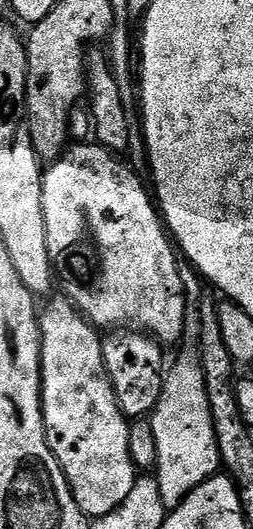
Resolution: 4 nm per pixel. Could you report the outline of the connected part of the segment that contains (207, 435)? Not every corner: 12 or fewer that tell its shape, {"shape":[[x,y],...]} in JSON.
{"shape":[[200,357],[167,368],[151,413],[165,508],[221,470]]}

